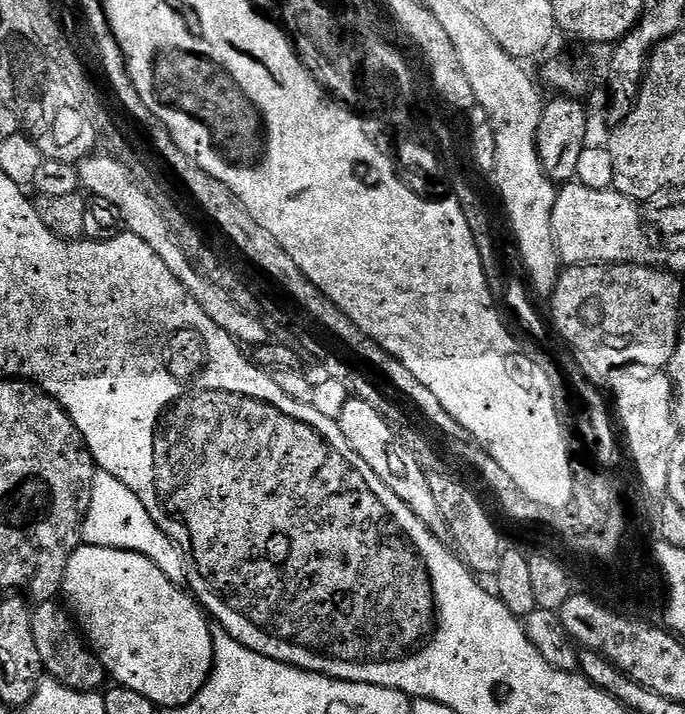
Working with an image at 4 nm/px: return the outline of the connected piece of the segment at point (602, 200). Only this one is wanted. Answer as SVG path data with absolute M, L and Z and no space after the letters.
M569 182L557 191L552 215L552 233L561 261L568 266L581 264L651 265L656 256L642 208L629 196L615 190L591 189Z

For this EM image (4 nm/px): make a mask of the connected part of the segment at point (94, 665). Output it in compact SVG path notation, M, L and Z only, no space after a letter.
M47 600L45 604L33 607L32 629L38 654L42 654L44 671L51 679L79 692L94 692L105 687L106 673L99 658L88 647L73 617L56 600Z

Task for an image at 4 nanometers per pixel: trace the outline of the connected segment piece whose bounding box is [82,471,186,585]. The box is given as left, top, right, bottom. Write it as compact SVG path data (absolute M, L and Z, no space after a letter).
M101 471L96 473L90 506L84 519L82 540L85 545L93 548L117 548L142 554L146 558L150 558L150 562L154 562L154 566L158 566L158 570L162 570L162 574L166 574L166 578L170 578L179 585L185 583L186 565L180 549L156 525L154 518L150 518L146 506L142 506L142 502L138 502L134 490L130 490L130 486L118 482L118 478L114 478L114 474Z

